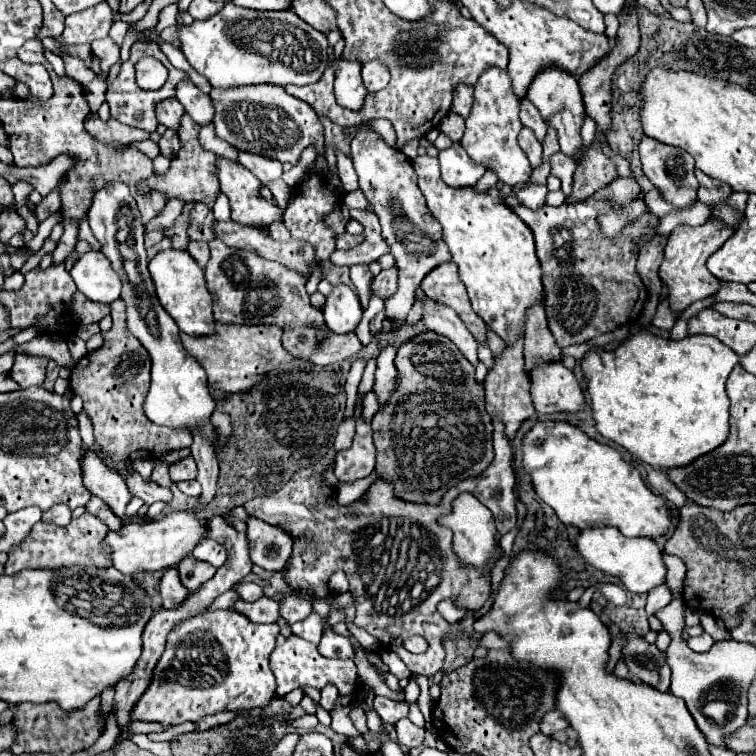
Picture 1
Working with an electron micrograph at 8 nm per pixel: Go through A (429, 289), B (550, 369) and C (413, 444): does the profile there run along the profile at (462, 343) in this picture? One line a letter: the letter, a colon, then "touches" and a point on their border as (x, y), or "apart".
A: touches (453, 311)
B: apart
C: touches (455, 346)

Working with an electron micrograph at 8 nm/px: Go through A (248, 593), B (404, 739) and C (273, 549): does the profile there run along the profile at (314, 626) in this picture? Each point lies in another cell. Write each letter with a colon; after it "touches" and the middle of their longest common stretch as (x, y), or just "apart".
A: apart
B: apart
C: apart

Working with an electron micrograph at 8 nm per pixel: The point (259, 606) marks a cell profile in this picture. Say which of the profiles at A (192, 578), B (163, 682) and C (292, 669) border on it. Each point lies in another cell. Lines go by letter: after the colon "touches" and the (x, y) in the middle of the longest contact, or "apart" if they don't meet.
A: apart
B: touches (250, 619)
C: apart

